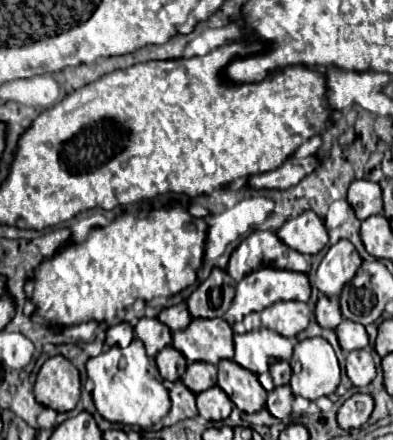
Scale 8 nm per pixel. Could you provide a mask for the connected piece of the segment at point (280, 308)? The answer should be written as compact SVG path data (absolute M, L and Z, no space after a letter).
M282 301L266 307L266 311L260 311L260 319L266 329L272 329L284 337L296 337L308 327L310 309L300 301Z

